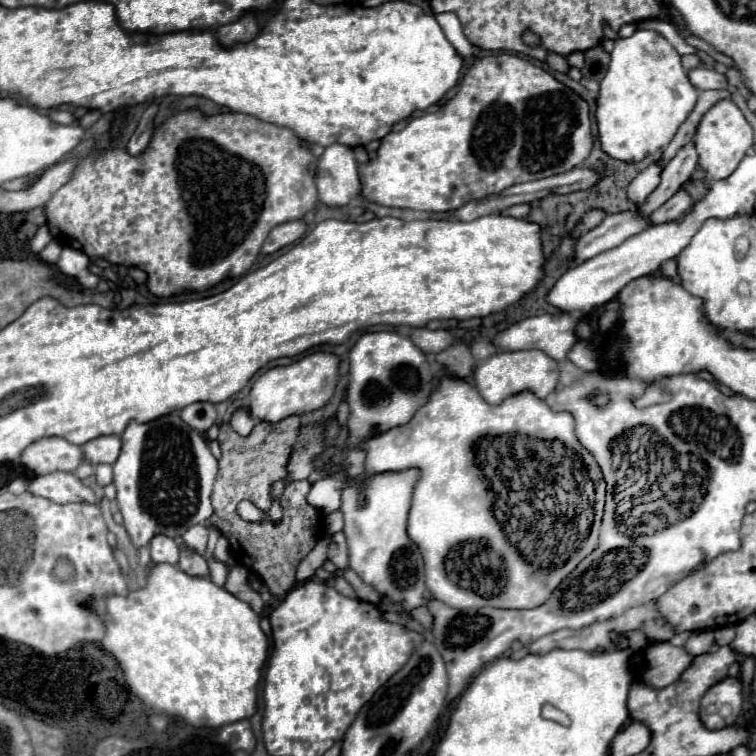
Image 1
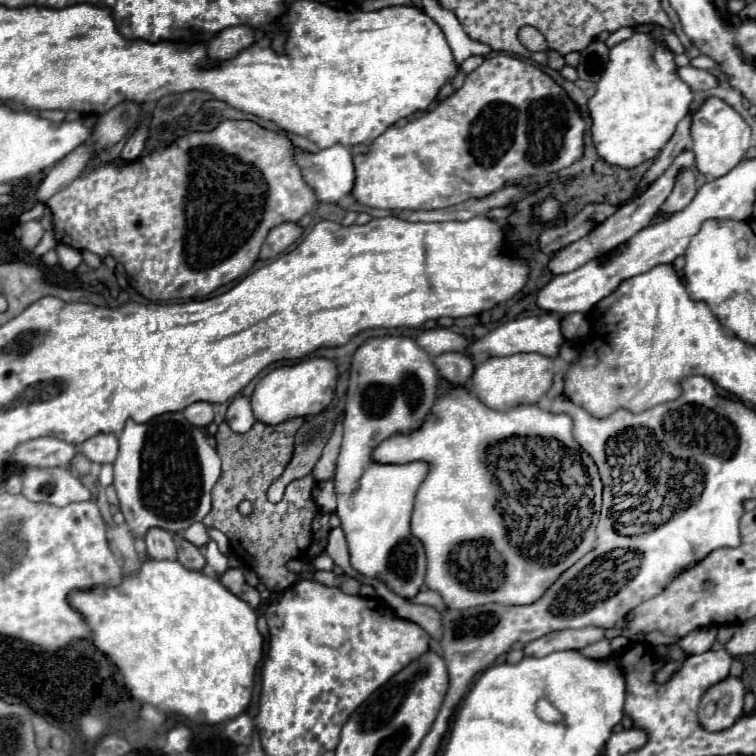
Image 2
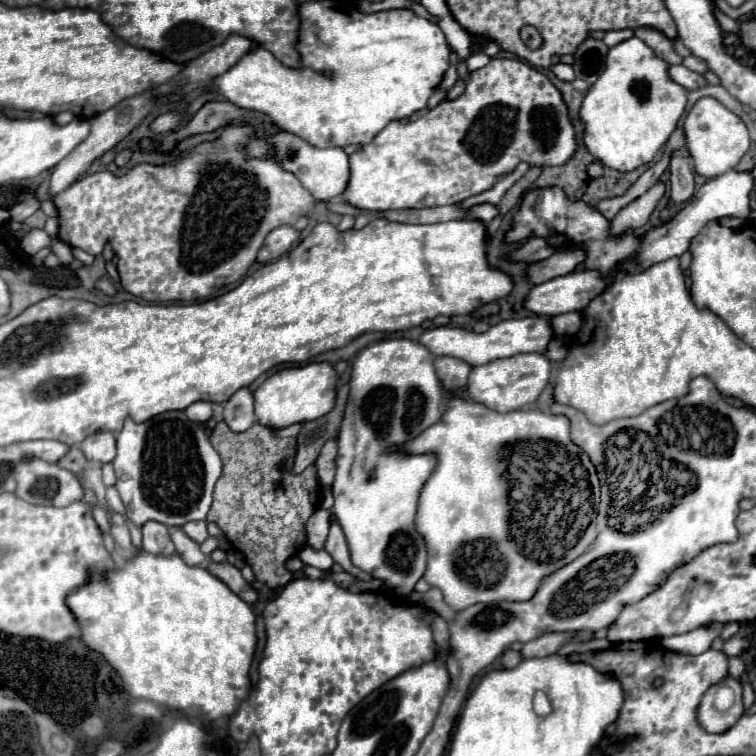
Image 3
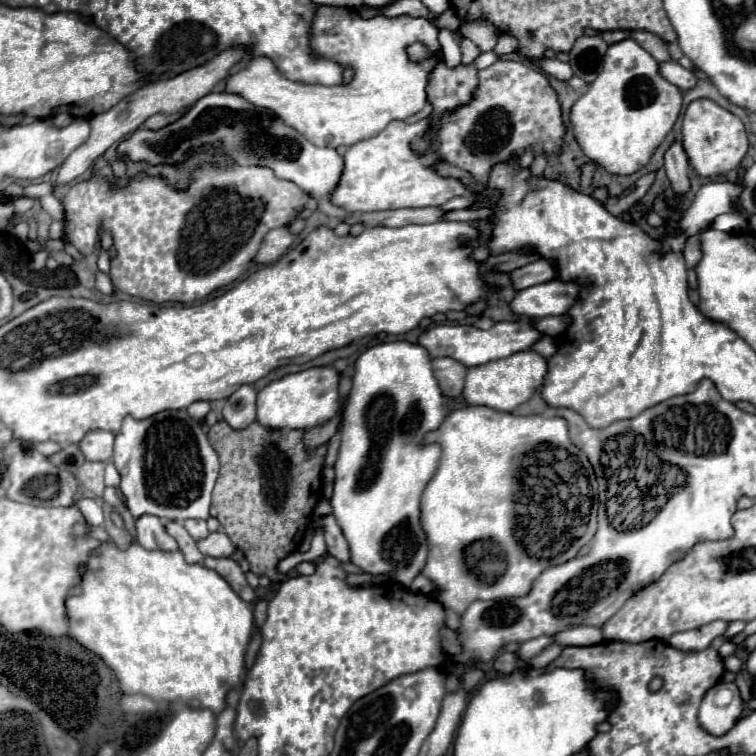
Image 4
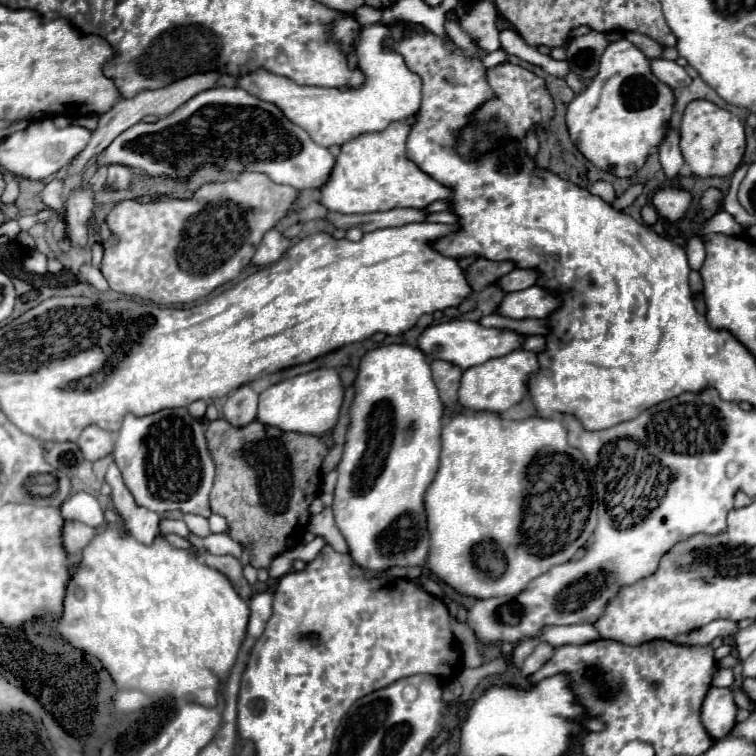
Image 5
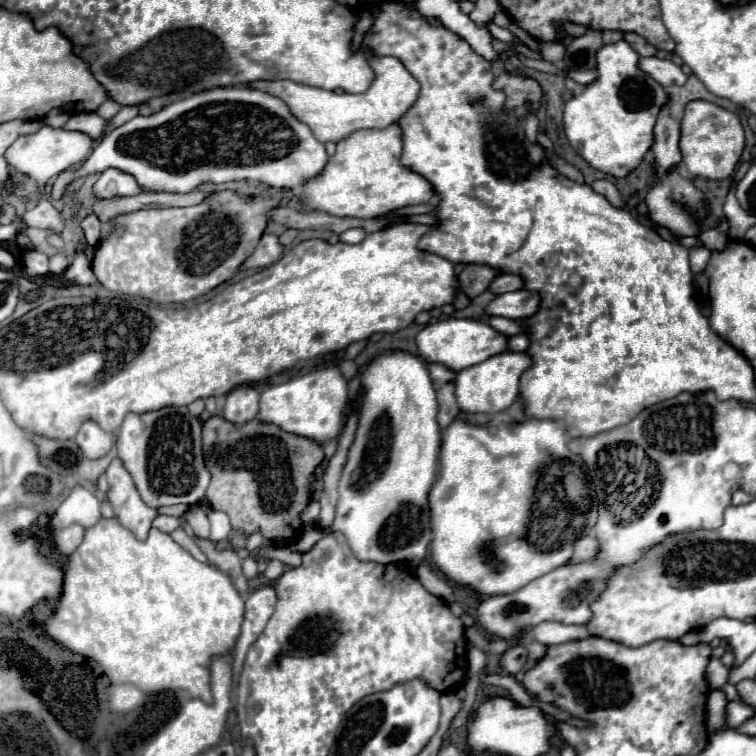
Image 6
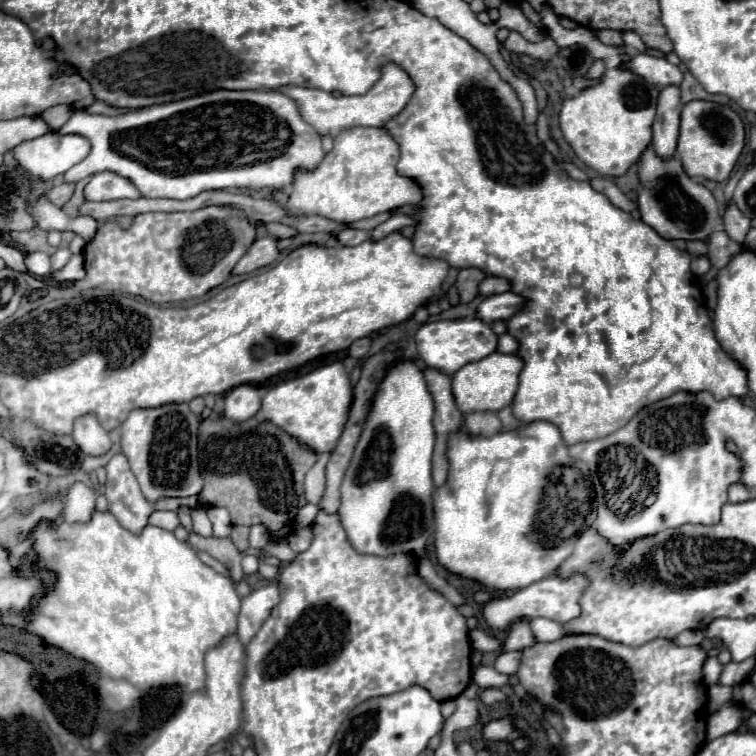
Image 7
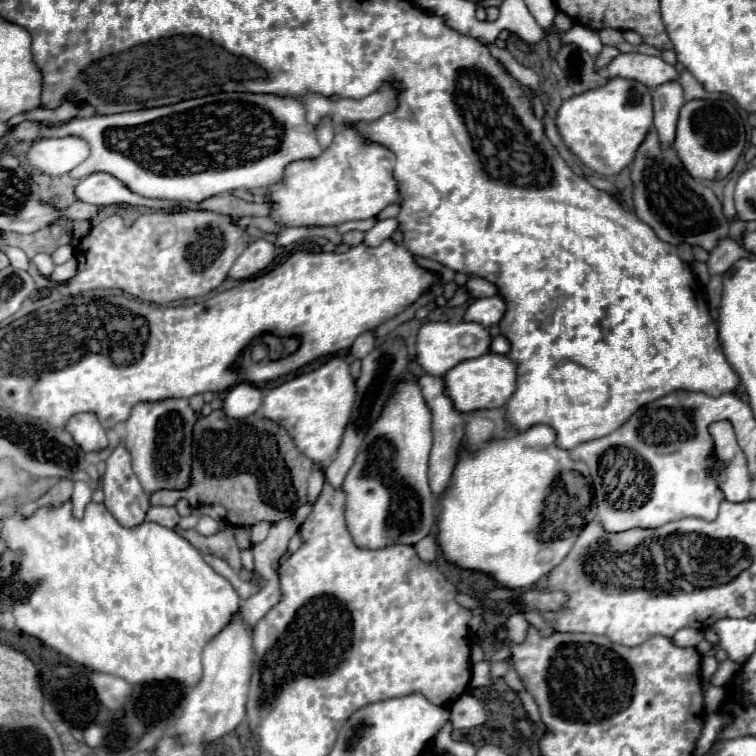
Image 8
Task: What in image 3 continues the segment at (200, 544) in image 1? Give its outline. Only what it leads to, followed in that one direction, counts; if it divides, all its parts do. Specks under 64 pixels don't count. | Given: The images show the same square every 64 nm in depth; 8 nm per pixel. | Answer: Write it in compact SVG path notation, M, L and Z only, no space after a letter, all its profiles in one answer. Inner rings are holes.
M190 522L190 524L184 524L182 530L194 540L194 542L204 542L208 538L208 530L206 530L206 522Z

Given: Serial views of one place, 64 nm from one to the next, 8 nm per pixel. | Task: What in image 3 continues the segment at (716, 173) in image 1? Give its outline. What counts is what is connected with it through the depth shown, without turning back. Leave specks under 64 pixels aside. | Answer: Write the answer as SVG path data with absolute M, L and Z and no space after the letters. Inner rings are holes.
M700 98L690 108L684 120L684 136L688 144L688 154L694 160L696 172L706 178L716 178L732 170L750 148L750 136L748 136L746 124L714 98Z

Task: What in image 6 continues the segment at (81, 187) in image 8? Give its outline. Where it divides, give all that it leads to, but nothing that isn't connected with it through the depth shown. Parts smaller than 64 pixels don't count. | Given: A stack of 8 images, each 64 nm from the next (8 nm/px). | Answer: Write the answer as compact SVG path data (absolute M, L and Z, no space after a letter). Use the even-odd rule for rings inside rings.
M108 168L100 174L92 192L98 200L116 198L116 196L136 196L136 194L140 194L140 186L136 184L136 180L130 174Z

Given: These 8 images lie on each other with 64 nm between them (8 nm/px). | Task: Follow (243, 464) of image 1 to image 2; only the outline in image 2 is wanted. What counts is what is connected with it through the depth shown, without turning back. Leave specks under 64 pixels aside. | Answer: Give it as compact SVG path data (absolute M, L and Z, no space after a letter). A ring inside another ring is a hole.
M302 418L288 420L278 426L256 422L246 434L236 434L228 428L226 422L222 422L218 424L216 432L216 450L222 458L222 474L212 490L212 510L206 516L204 524L208 528L222 530L230 538L230 548L244 560L250 570L258 574L260 582L270 592L282 592L296 582L296 574L286 568L286 562L302 556L308 550L312 542L310 522L318 514L318 506L312 496L312 490L316 486L312 474L290 482L284 490L282 502L272 504L266 498L270 484L282 476L292 458L294 436L302 422ZM242 500L252 502L252 516L242 516L238 512L238 504Z

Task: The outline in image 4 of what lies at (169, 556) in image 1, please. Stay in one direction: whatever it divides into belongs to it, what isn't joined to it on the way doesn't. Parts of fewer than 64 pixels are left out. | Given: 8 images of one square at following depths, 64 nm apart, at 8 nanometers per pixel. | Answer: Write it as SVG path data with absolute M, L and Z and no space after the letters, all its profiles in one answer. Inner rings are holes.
M140 516L134 520L136 542L148 550L176 550L176 540L166 532L164 520L158 516Z

